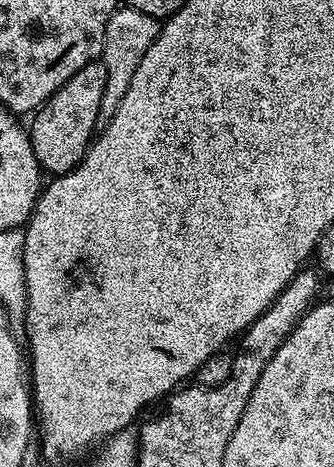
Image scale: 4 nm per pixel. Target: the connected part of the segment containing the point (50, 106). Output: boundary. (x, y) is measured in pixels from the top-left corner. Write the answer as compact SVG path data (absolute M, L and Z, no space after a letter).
M93 62L82 66L74 78L65 82L42 107L36 109L31 117L30 135L36 160L45 173L63 174L78 166L97 131L102 94L106 94L106 66L103 62Z

